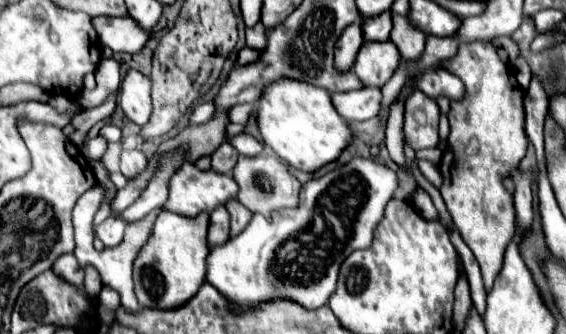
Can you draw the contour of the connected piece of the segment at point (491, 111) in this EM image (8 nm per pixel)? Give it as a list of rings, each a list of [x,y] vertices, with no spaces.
[[[491,42],[461,46],[455,58],[443,62],[443,68],[463,80],[467,94],[461,102],[451,102],[451,132],[447,138],[449,146],[439,164],[443,176],[439,192],[463,242],[471,248],[481,266],[485,290],[491,292],[497,274],[503,268],[505,250],[515,236],[513,198],[505,190],[503,178],[519,166],[519,160],[527,150],[523,92],[515,74],[499,60]]]

